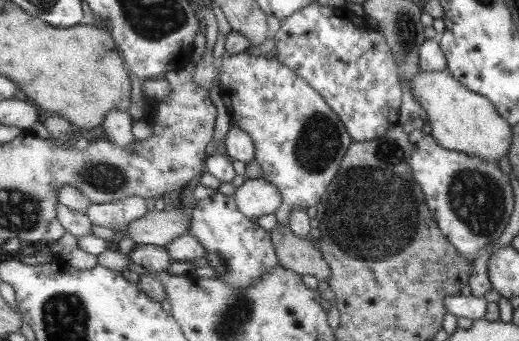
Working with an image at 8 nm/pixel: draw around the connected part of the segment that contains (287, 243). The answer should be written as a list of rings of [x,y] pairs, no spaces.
[[[276,224],[269,232],[279,266],[299,272],[299,275],[313,275],[317,281],[329,279],[329,264],[308,240],[296,236],[283,224]]]

